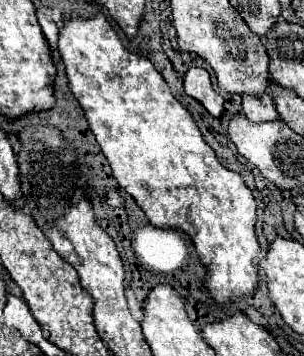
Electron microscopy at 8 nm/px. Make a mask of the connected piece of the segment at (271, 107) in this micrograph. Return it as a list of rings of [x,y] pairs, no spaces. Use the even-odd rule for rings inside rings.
[[[269,93],[259,95],[259,97],[243,95],[241,107],[243,107],[243,115],[251,123],[265,123],[265,121],[277,121],[279,119],[279,113],[277,113],[275,103],[273,103]]]

